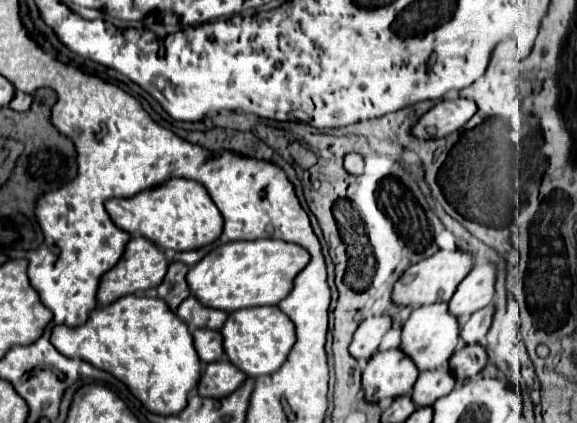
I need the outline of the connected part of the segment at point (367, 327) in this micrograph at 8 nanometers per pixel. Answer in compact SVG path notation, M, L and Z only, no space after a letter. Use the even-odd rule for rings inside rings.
M386 315L366 319L354 333L354 339L350 343L350 355L356 361L370 359L378 351L378 345L382 341L382 337L386 335L386 331L390 329L390 325L392 325L392 321Z

